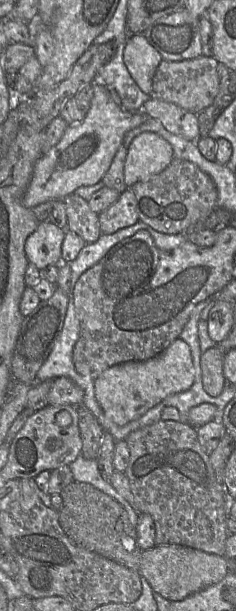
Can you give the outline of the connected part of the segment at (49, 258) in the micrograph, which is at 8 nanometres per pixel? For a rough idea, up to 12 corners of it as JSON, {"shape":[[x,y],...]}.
{"shape":[[39,223],[25,243],[30,263],[39,270],[62,258],[66,230]]}

